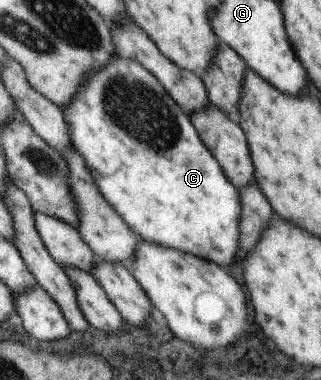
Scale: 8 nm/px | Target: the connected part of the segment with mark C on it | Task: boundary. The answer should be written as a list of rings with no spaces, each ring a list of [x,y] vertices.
[[[116,54],[109,60],[107,65],[85,74],[85,81],[64,110],[69,124],[73,148],[85,158],[86,164],[92,171],[94,178],[97,179],[97,185],[102,194],[105,195],[106,200],[118,211],[118,214],[122,215],[122,218],[129,223],[129,227],[134,230],[141,240],[186,251],[196,255],[198,258],[202,257],[207,261],[218,263],[218,266],[224,268],[226,268],[226,264],[232,262],[234,252],[239,250],[238,216],[240,216],[240,201],[237,190],[233,183],[228,182],[228,179],[222,176],[216,159],[200,142],[193,124],[190,124],[190,115],[185,110],[182,110],[179,102],[175,101],[175,98],[166,90],[162,81],[155,74],[152,74],[150,70],[142,66],[138,59],[124,58]]]

